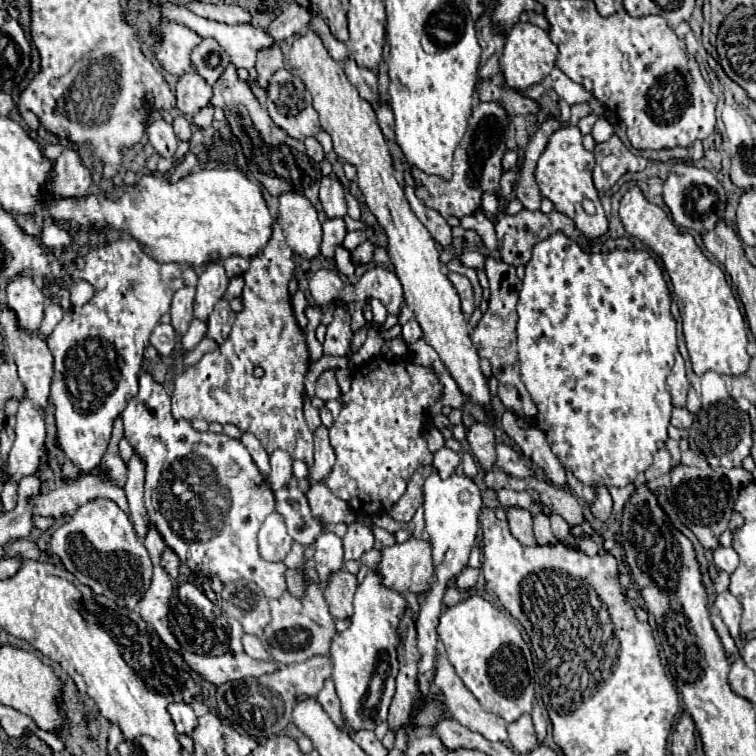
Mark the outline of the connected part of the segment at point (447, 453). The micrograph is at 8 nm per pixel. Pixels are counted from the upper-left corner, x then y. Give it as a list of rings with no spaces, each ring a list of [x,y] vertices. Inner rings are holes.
[[[443,446],[441,450],[437,450],[437,452],[435,452],[433,468],[439,472],[439,476],[441,476],[443,480],[447,480],[447,478],[455,472],[455,468],[459,466],[459,462],[461,462],[459,454],[457,454],[457,452],[453,452],[451,448]]]

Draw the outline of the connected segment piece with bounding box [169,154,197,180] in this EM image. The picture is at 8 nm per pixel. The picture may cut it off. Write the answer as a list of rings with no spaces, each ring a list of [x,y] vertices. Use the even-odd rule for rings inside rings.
[[[187,154],[183,162],[179,162],[171,172],[169,172],[169,180],[181,180],[185,176],[189,176],[193,172],[193,166],[197,164],[197,158],[193,154]]]

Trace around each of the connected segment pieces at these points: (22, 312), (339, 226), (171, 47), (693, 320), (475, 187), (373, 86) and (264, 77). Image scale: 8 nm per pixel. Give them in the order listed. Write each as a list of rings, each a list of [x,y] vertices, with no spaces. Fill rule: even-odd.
[[[17,276],[7,284],[7,306],[17,314],[21,328],[37,330],[43,320],[45,292],[39,282],[29,276]]]
[[[327,218],[323,222],[323,244],[321,244],[321,254],[333,260],[333,250],[343,242],[347,234],[345,222],[341,218]]]
[[[165,22],[159,26],[159,32],[163,34],[163,40],[159,42],[157,58],[161,66],[175,76],[183,76],[185,72],[193,72],[191,66],[191,50],[203,40],[199,34],[189,30],[183,24],[177,22]]]
[[[631,188],[621,198],[619,216],[627,234],[641,240],[663,260],[673,282],[673,294],[683,320],[683,335],[693,372],[697,376],[703,376],[709,370],[727,376],[743,376],[751,362],[751,356],[747,354],[747,326],[731,286],[727,284],[725,272],[707,260],[689,232],[681,232],[659,206],[647,202],[639,188]]]
[[[479,102],[473,108],[467,132],[455,150],[451,180],[443,182],[435,176],[427,176],[425,172],[421,172],[417,168],[411,170],[411,176],[415,178],[417,198],[423,200],[425,206],[441,212],[443,218],[449,218],[449,216],[463,218],[463,216],[473,214],[477,208],[481,208],[483,192],[489,192],[489,194],[499,198],[499,178],[503,174],[501,160],[503,160],[503,154],[507,150],[505,148],[507,124],[509,124],[509,116],[499,104]]]
[[[349,56],[347,60],[343,60],[343,68],[345,74],[349,78],[349,82],[359,90],[361,98],[365,98],[373,108],[377,108],[379,104],[379,92],[377,92],[377,74],[369,68],[361,68],[357,66],[357,62]]]
[[[273,44],[273,46],[267,46],[267,48],[261,48],[257,52],[257,64],[255,64],[255,70],[259,74],[259,84],[267,90],[267,80],[271,78],[273,72],[277,72],[279,68],[283,68],[283,52],[279,48],[279,44]]]

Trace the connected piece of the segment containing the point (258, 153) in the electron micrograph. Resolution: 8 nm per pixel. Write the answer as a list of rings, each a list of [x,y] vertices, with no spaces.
[[[229,64],[229,68],[215,82],[211,104],[219,104],[223,108],[229,128],[243,148],[249,172],[273,196],[279,196],[287,190],[295,190],[295,192],[305,194],[313,204],[319,200],[319,184],[323,178],[319,164],[315,160],[309,160],[309,156],[305,152],[305,144],[301,140],[291,138],[285,130],[281,130],[279,126],[273,124],[267,110],[261,108],[261,104],[253,96],[249,84],[239,80],[233,64]]]

